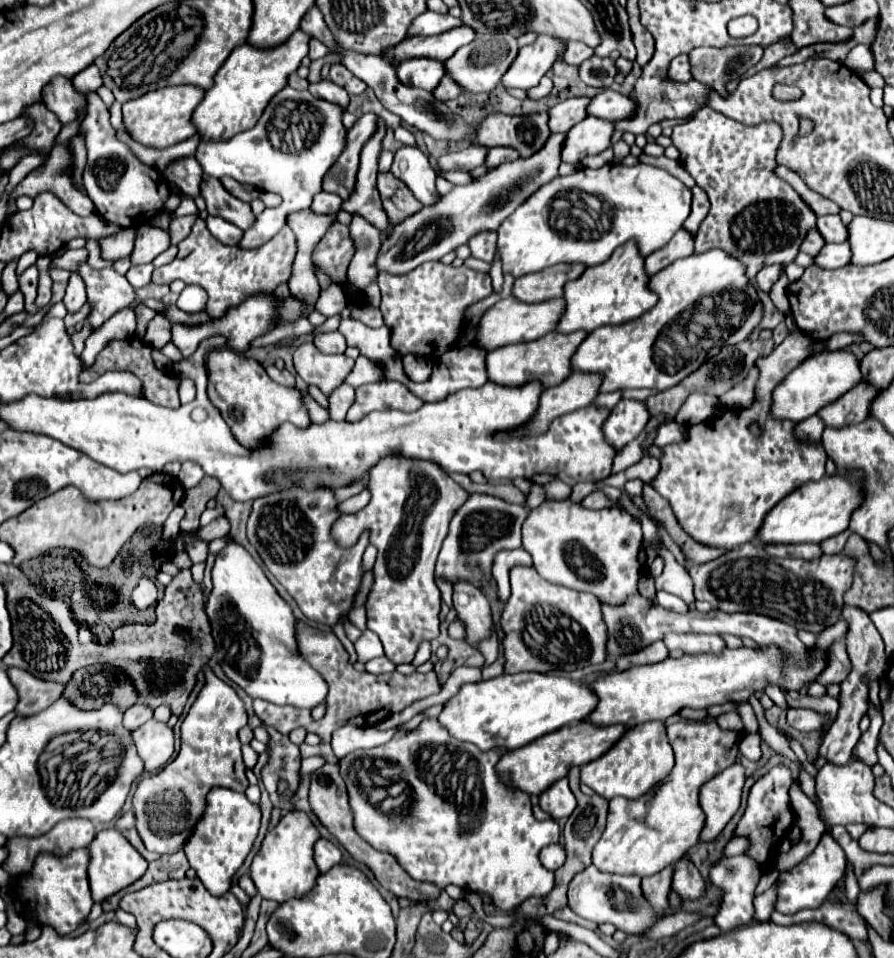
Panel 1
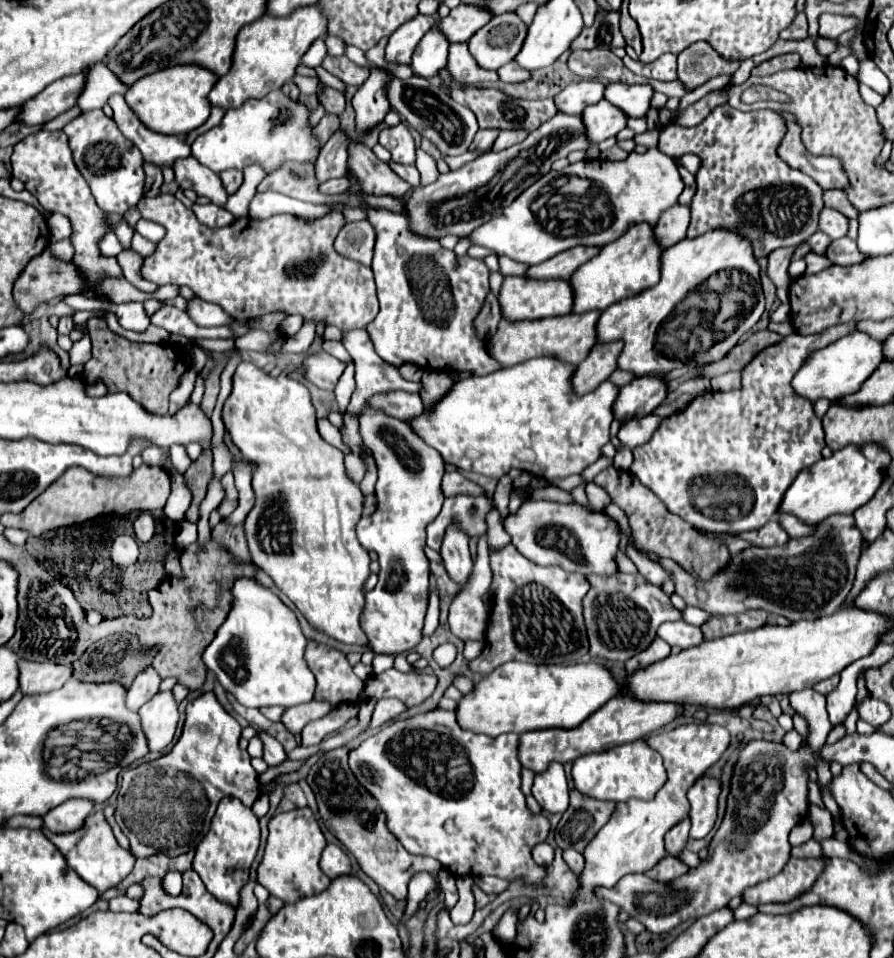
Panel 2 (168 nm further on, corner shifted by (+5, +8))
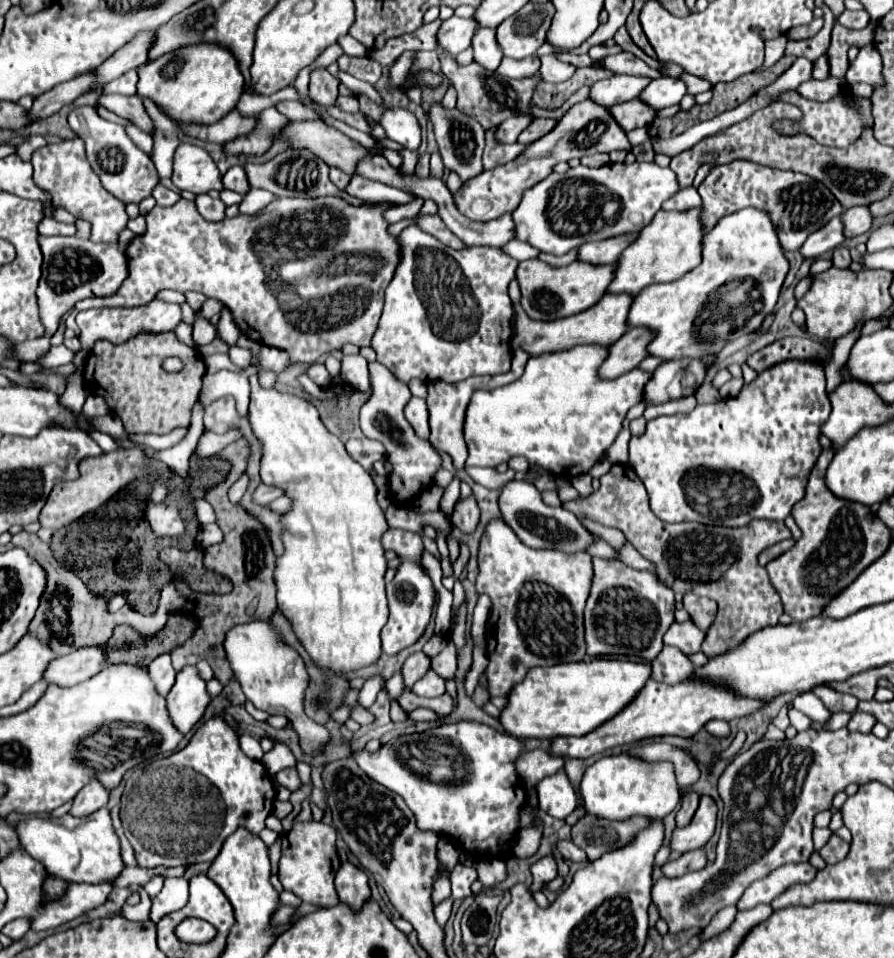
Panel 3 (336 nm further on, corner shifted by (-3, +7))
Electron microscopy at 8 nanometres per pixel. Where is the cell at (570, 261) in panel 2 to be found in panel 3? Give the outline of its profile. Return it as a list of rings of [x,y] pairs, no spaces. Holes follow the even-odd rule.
[[[624,234],[624,236],[616,236],[616,238],[608,238],[604,242],[588,242],[584,246],[580,246],[580,254],[578,260],[590,262],[590,264],[614,264],[620,254],[638,238],[636,234]]]

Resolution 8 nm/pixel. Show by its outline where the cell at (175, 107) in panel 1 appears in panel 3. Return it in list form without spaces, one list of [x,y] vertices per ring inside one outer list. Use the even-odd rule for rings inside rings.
[[[200,42],[200,46],[182,46],[180,50],[164,54],[164,58],[156,58],[138,68],[138,76],[138,94],[152,98],[168,116],[176,118],[176,122],[218,122],[224,114],[236,108],[244,92],[244,76],[236,56],[220,44]]]

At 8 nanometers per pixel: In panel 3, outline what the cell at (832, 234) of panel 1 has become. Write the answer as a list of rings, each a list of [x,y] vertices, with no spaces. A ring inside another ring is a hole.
[[[856,206],[850,210],[842,212],[842,220],[844,220],[844,234],[846,238],[854,238],[860,234],[870,232],[872,228],[872,214],[866,206]]]

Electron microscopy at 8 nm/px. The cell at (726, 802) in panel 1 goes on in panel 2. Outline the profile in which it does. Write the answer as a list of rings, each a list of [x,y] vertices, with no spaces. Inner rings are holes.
[[[700,777],[690,789],[688,789],[688,801],[692,805],[690,819],[692,819],[692,829],[690,837],[692,839],[702,839],[706,837],[718,815],[718,795],[722,791],[722,781],[716,777]]]

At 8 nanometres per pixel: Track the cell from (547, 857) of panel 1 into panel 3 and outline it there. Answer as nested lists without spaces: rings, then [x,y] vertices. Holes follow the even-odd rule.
[[[554,856],[540,858],[536,864],[530,866],[530,872],[532,872],[532,878],[534,878],[534,882],[529,887],[530,893],[532,894],[532,886],[534,888],[542,888],[544,884],[552,882],[558,876],[558,866],[556,866]]]

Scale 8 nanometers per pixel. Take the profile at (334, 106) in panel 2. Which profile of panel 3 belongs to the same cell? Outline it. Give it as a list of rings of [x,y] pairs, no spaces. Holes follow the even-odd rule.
[[[338,96],[336,100],[336,106],[344,112],[358,112],[358,100],[356,98],[350,98],[350,96]]]

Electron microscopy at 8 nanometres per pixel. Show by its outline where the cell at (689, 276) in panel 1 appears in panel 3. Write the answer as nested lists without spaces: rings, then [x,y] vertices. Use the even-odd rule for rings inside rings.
[[[744,208],[730,216],[724,216],[706,236],[704,236],[704,252],[702,264],[678,278],[676,282],[648,286],[642,290],[630,308],[628,324],[630,326],[644,326],[658,336],[648,346],[648,352],[660,356],[662,360],[672,358],[700,358],[706,354],[718,354],[726,344],[734,342],[742,334],[748,334],[762,326],[766,314],[770,314],[776,306],[782,282],[790,270],[790,262],[784,256],[780,246],[776,226],[768,218],[768,212],[756,208]]]

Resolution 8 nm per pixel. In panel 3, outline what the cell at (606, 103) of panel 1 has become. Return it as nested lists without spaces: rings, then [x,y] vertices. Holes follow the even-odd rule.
[[[658,78],[650,82],[650,86],[640,94],[640,100],[650,104],[656,110],[662,110],[672,104],[680,104],[686,96],[686,84],[678,78]]]

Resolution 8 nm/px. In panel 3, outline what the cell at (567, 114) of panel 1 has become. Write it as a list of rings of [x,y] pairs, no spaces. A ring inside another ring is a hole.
[[[610,76],[592,86],[590,98],[602,106],[614,106],[640,96],[640,92],[652,82],[644,76]]]

